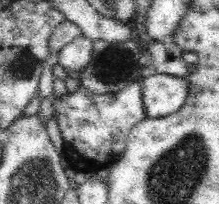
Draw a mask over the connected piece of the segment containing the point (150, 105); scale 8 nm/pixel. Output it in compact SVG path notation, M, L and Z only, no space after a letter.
M167 74L150 75L141 80L147 118L167 117L182 108L188 97L189 77Z

